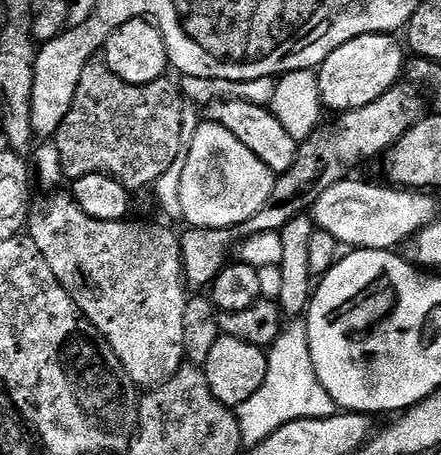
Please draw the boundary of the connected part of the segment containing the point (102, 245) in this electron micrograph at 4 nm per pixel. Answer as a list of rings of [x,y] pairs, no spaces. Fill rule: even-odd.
[[[53,191],[41,196],[41,201],[33,207],[28,217],[29,238],[38,247],[60,286],[76,300],[84,318],[95,327],[114,355],[118,355],[132,382],[137,387],[160,385],[186,359],[182,319],[190,293],[184,279],[181,238],[174,230],[164,225],[151,225],[148,221],[99,221],[78,207],[71,192],[62,192]]]

